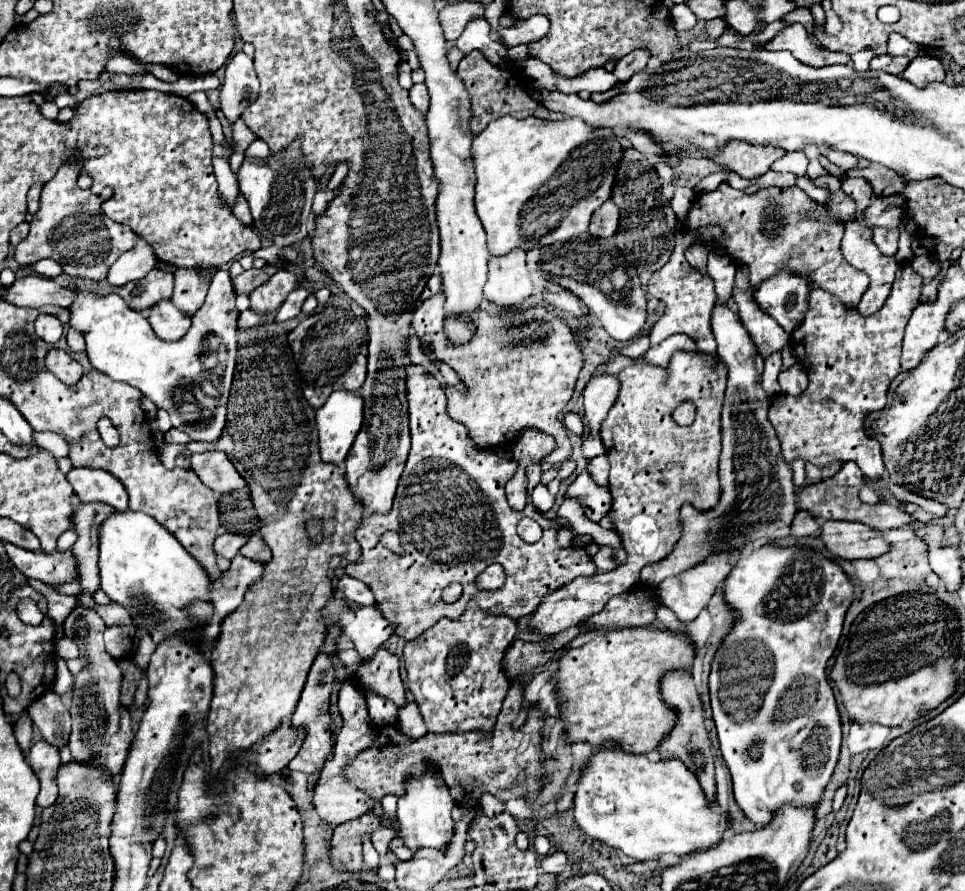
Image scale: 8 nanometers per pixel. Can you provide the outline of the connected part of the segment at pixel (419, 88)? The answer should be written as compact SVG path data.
M413 84L411 90L409 90L409 96L411 96L411 104L425 116L429 110L429 94L427 94L427 86L425 84Z

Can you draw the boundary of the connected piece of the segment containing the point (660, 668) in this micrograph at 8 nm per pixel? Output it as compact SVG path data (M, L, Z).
M651 626L615 630L605 636L595 636L591 642L579 648L569 648L559 658L559 672L555 684L555 690L559 690L561 696L561 718L567 720L565 730L569 742L585 740L593 746L613 742L633 754L647 754L655 750L677 722L677 712L661 698L661 678L677 670L691 672L693 658L695 646L687 634L675 634L671 630Z

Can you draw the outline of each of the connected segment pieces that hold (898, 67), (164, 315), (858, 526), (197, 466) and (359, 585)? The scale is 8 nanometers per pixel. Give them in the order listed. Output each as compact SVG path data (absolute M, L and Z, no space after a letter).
M883 54L883 56L875 56L875 58L871 60L871 70L881 70L881 72L887 72L887 74L899 76L899 74L907 68L909 62L911 62L911 60L905 58L905 56L893 58L893 56Z
M161 300L151 308L149 322L161 340L179 340L191 326L191 318L177 310L169 300Z
M829 520L821 526L819 538L835 558L859 560L859 558L877 558L887 552L883 534L861 524L861 522L837 522Z
M203 452L191 456L191 470L207 484L211 490L221 494L231 492L231 484L239 488L239 484L247 484L245 478L235 470L225 452Z
M343 574L343 578L339 580L339 590L343 592L343 596L359 606L369 606L369 604L375 604L375 598L373 598L373 592L359 580Z

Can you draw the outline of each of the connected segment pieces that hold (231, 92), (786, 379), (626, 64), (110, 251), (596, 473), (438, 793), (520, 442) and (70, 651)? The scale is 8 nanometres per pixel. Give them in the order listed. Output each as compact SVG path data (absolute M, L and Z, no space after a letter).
M237 52L229 58L225 64L225 80L221 84L221 110L227 116L229 122L235 122L237 116L249 104L257 98L259 94L259 78L253 68L253 60Z
M800 363L793 364L791 368L787 368L779 374L779 384L781 384L783 394L799 396L805 390L805 384L808 382L807 371Z
M645 48L633 50L631 54L623 56L623 58L621 58L621 60L615 64L613 74L625 82L625 80L629 80L629 78L631 78L635 72L645 70L649 56L651 56L651 54L649 54L649 50L645 50Z
M63 164L59 172L43 186L41 208L31 222L29 236L15 248L15 260L19 264L35 264L43 258L53 258L63 266L65 274L81 276L89 280L105 280L111 264L127 250L131 250L139 236L101 214L101 198L91 190L77 186L79 170Z
M605 454L593 458L589 462L589 472L593 476L593 480L599 484L599 486L607 486L607 476L609 476L609 460Z
M429 770L417 780L415 778L407 780L407 792L403 798L399 798L399 804L397 804L399 838L413 852L417 852L419 848L445 850L453 838L453 826L455 826L451 818L453 806L455 806L455 800L451 798L447 784L441 782L441 776L437 772Z
M523 430L511 444L513 460L519 464L519 468L527 468L531 464L543 464L545 456L549 456L557 448L553 436L543 434L539 430Z
M61 638L61 640L59 640L57 652L59 652L59 656L63 656L65 660L71 660L71 658L77 658L77 656L79 656L77 644L75 644L73 640L69 640L69 638Z

